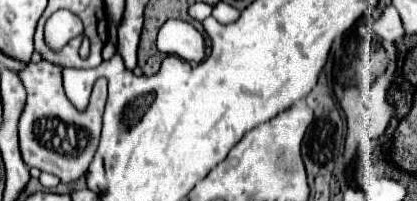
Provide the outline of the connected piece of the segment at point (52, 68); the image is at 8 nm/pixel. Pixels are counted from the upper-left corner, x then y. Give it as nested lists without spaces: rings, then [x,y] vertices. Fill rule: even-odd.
[[[48,61],[30,63],[30,65],[46,65],[46,73],[30,71],[28,103],[24,105],[18,121],[18,143],[20,143],[22,159],[28,167],[38,167],[40,171],[52,173],[62,183],[76,181],[86,173],[96,153],[106,95],[92,95],[86,113],[80,113],[70,105],[70,101],[64,95],[62,77],[60,77],[62,69],[58,65],[52,65]],[[70,127],[74,127],[76,133]]]

